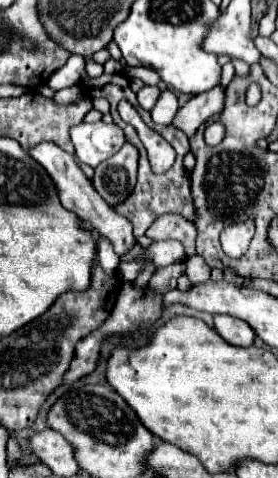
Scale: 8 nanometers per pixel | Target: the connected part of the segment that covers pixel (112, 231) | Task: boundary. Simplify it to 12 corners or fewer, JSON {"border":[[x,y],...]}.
{"border":[[53,142],[29,150],[57,184],[61,204],[105,236],[117,256],[131,224],[93,190],[75,156]]}

